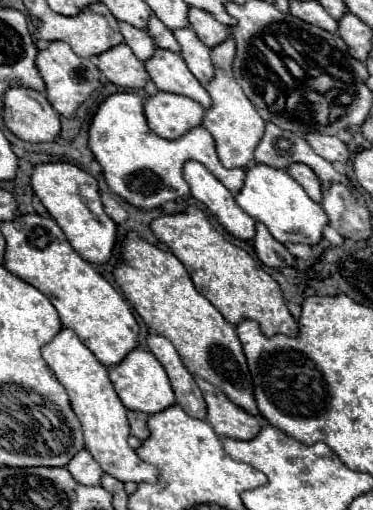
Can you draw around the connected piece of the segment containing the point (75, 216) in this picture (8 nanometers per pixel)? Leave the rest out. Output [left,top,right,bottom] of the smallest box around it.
[30,162,116,264]

